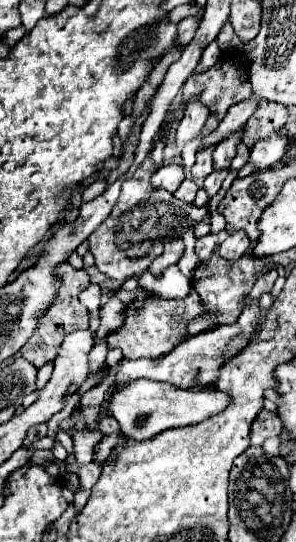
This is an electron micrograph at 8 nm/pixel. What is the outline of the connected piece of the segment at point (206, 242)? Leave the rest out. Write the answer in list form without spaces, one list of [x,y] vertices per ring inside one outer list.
[[[207,234],[207,236],[199,238],[197,240],[197,246],[195,246],[195,252],[197,252],[199,260],[207,260],[213,254],[215,246],[217,246],[217,238],[213,234]]]

